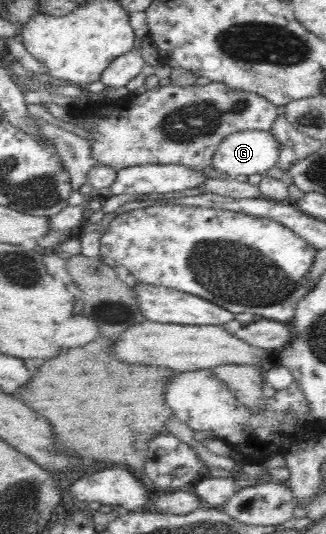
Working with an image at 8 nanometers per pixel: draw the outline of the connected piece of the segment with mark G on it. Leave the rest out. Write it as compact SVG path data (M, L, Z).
M246 130L229 135L218 145L211 166L223 177L245 178L276 167L280 142L270 130Z

